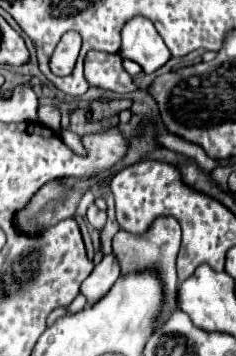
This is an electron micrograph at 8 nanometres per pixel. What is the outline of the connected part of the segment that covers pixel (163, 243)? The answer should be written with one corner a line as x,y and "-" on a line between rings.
171,216
157,218
153,222
153,226
147,230
147,234
131,234
127,230
121,230
113,238
113,252
115,252
117,260
121,262
123,274
133,272
133,270
143,270
143,268
159,270
159,274
163,278
163,288
165,288
165,308
163,308
161,322
167,320
169,314
177,308
177,300
175,300
175,292
177,292
175,258
177,258
177,252
179,252
179,244
181,244
181,226

